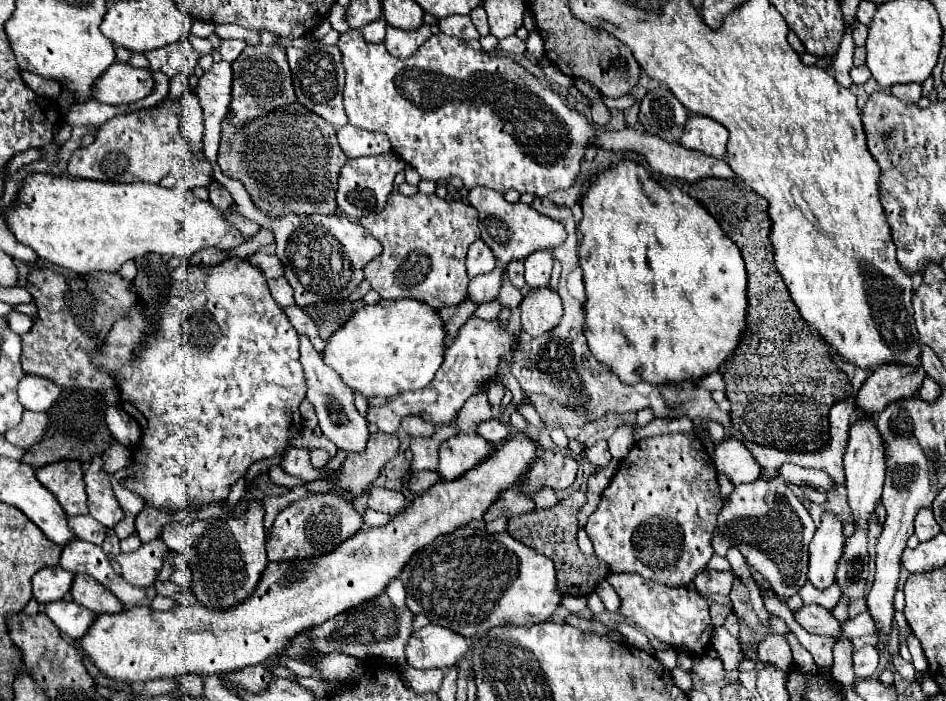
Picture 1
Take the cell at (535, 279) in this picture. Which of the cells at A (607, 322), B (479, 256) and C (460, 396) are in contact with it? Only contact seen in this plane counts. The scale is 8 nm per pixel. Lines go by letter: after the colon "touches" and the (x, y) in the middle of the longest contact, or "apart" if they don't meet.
A: apart
B: apart
C: apart

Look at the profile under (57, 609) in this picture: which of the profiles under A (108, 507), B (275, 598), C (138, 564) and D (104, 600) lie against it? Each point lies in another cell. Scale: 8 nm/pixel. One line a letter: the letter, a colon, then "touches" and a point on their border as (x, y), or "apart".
A: apart
B: touches (87, 628)
C: apart
D: touches (84, 606)

